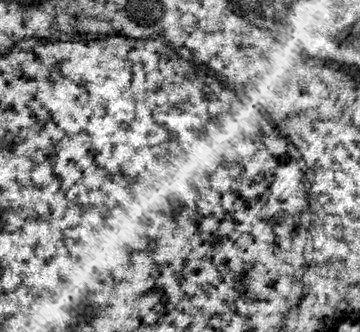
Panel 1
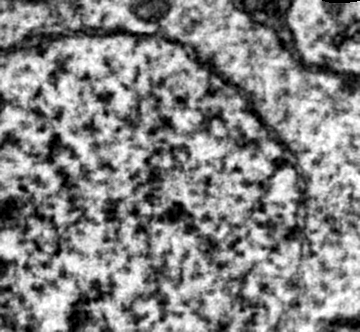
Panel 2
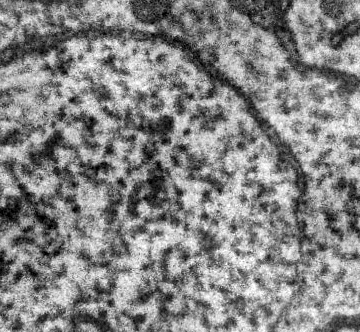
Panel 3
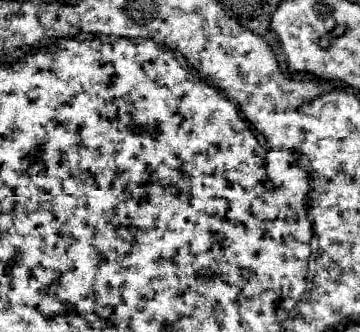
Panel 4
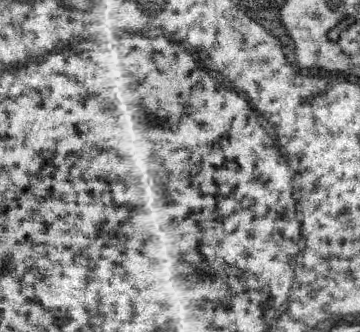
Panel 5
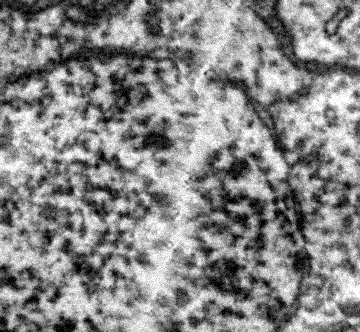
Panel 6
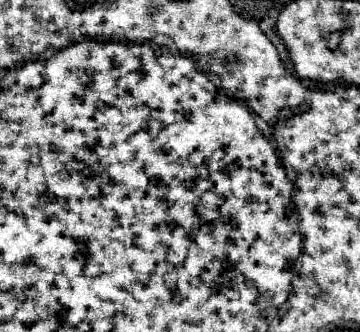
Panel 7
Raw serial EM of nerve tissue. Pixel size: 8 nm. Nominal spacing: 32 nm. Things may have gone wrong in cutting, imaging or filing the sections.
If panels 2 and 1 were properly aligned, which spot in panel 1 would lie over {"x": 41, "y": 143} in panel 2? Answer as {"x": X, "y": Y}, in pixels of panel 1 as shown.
{"x": 37, "y": 147}

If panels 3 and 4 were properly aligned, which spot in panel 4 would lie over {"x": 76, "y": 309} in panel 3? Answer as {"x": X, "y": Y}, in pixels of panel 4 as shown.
{"x": 87, "y": 306}

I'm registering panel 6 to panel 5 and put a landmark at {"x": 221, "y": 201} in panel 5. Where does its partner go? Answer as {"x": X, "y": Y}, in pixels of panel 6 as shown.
{"x": 230, "y": 206}

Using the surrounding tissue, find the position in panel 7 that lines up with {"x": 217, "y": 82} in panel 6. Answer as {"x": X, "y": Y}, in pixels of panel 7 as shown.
{"x": 222, "y": 98}

